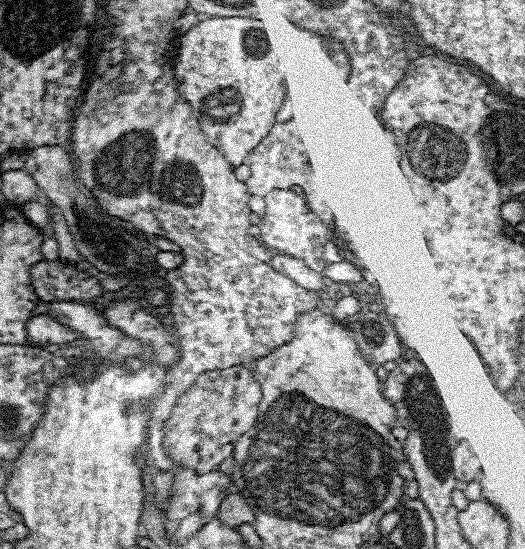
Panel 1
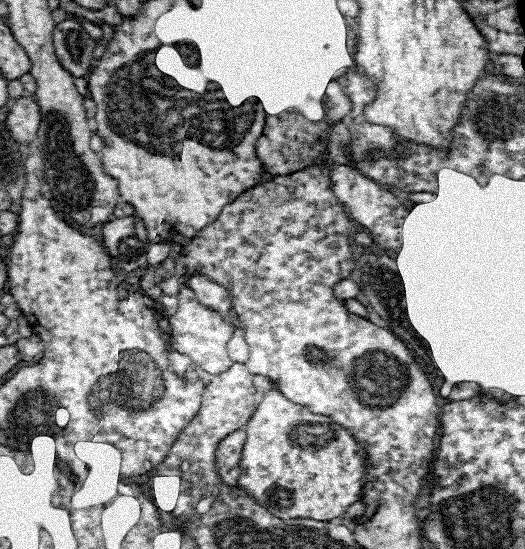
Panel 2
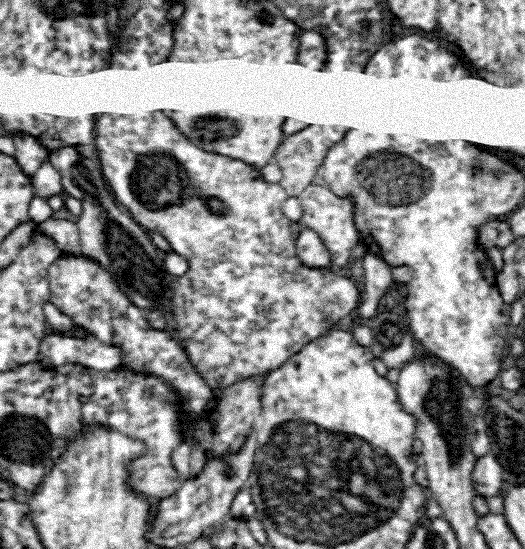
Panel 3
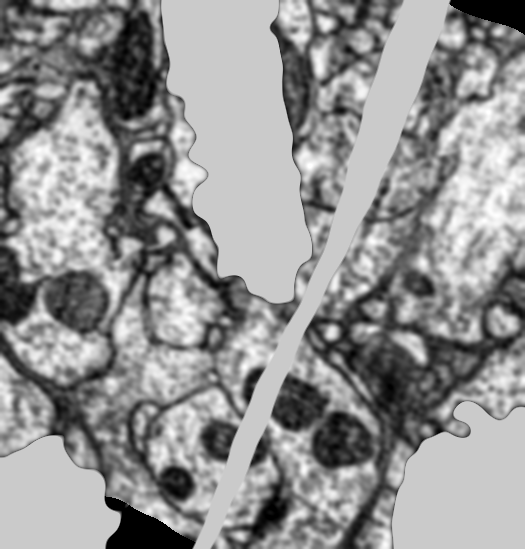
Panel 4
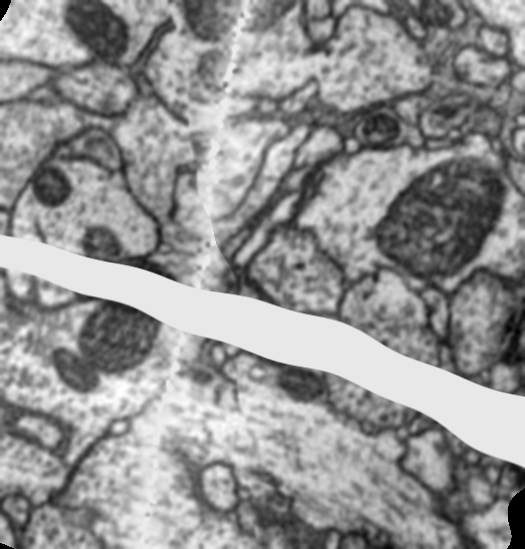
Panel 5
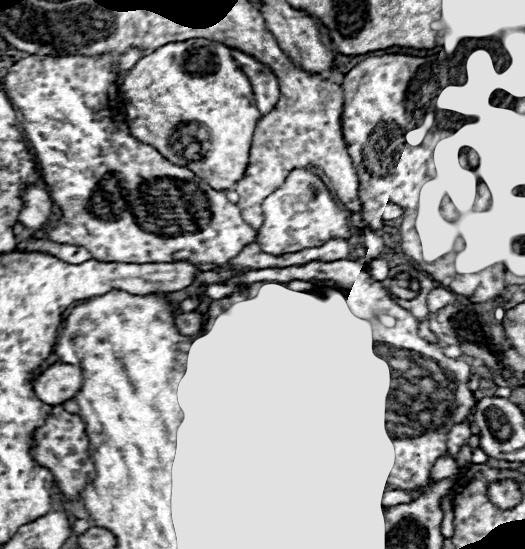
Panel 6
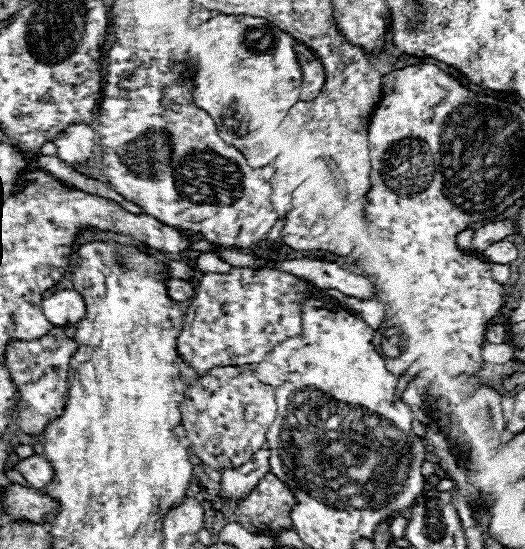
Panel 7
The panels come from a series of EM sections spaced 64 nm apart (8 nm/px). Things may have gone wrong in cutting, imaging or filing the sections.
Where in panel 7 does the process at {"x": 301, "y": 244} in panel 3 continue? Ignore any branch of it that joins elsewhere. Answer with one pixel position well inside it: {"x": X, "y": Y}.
{"x": 325, "y": 274}

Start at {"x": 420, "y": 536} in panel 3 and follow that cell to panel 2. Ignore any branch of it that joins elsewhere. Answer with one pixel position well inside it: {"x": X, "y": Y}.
{"x": 95, "y": 32}

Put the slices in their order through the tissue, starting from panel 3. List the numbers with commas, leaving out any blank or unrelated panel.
3, 2, 1, 4, 7, 6, 5

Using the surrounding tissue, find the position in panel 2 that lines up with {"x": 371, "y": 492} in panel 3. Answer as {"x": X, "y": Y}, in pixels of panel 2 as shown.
{"x": 139, "y": 94}

